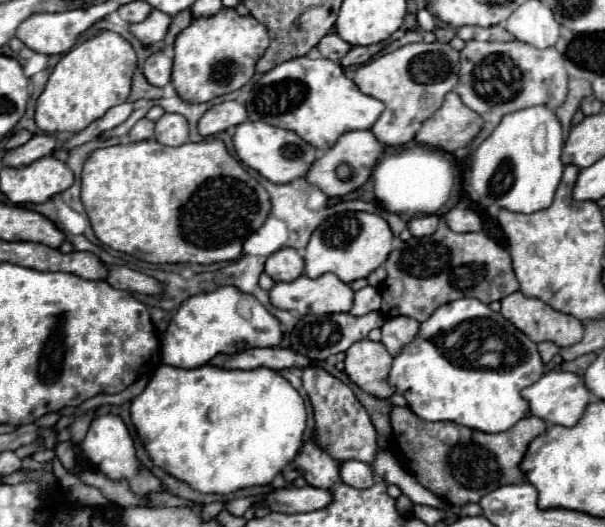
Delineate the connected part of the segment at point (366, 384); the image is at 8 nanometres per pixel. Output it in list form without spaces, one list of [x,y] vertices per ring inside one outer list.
[[[369,339],[353,343],[345,353],[345,373],[349,379],[375,397],[393,395],[393,387],[387,383],[393,357],[387,353],[383,343]]]

